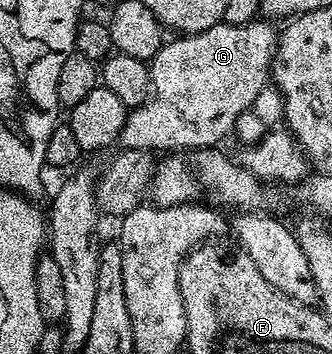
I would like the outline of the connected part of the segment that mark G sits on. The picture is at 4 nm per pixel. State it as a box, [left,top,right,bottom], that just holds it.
[119,19,278,151]

